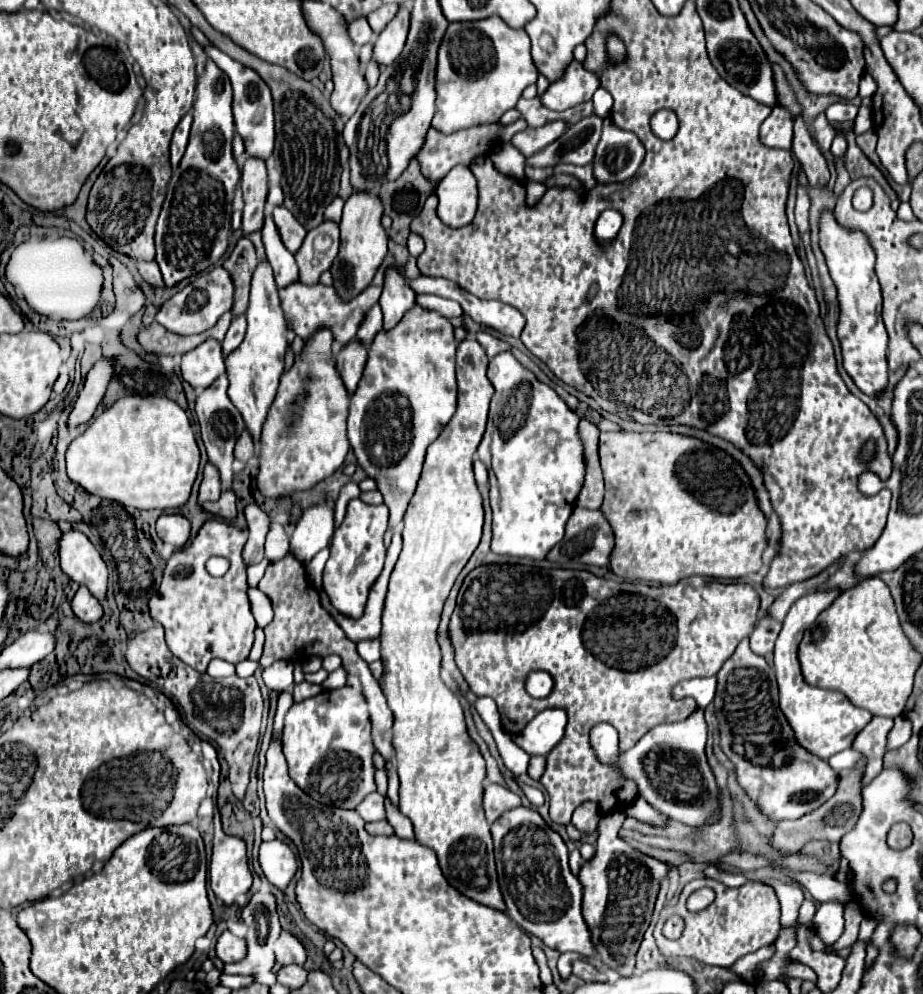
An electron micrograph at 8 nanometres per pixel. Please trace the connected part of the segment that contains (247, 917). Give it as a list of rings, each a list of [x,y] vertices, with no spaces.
[[[268,890],[256,892],[250,902],[242,910],[242,920],[248,926],[246,942],[248,942],[248,956],[240,962],[224,964],[226,974],[242,974],[242,976],[256,976],[260,972],[270,972],[274,968],[274,942],[280,936],[280,922],[278,922],[278,912],[276,912],[276,898]]]

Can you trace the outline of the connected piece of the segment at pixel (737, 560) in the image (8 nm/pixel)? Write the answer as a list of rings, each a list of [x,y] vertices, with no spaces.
[[[604,432],[600,434],[600,464],[602,464],[602,474],[606,482],[606,494],[604,502],[598,508],[606,520],[610,522],[610,528],[614,532],[614,548],[610,554],[608,568],[626,580],[650,580],[650,582],[660,582],[660,584],[676,584],[682,578],[690,576],[710,576],[710,578],[744,578],[752,572],[758,572],[762,566],[762,552],[766,548],[766,518],[758,510],[754,490],[750,486],[750,480],[746,478],[744,470],[734,462],[728,454],[724,454],[718,448],[712,448],[696,438],[680,436],[680,434],[670,434],[670,432]]]

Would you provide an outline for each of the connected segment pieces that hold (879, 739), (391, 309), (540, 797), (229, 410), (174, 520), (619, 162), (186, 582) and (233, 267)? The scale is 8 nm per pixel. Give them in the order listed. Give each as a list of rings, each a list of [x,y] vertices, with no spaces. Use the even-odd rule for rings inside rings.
[[[874,716],[864,730],[858,732],[858,736],[852,742],[852,748],[868,758],[869,773],[864,773],[862,777],[862,787],[865,787],[883,769],[882,758],[886,754],[886,736],[892,728],[892,718],[880,718]]]
[[[396,266],[384,270],[384,286],[380,296],[380,306],[384,312],[384,328],[396,326],[402,320],[402,314],[416,302],[414,290],[408,286],[404,274]]]
[[[520,782],[517,783],[524,790],[524,794],[530,800],[530,804],[534,804],[534,806],[542,806],[544,804],[544,794],[538,788],[532,788],[532,786],[527,786]]]
[[[222,374],[208,388],[204,388],[196,396],[196,416],[198,416],[200,428],[202,428],[202,440],[204,440],[208,458],[210,458],[210,462],[214,466],[218,466],[222,486],[230,488],[232,478],[234,478],[234,468],[232,468],[232,462],[234,462],[234,442],[236,442],[238,434],[244,428],[244,420],[238,414],[238,410],[234,408],[234,404],[230,402],[230,398],[226,396],[226,386],[228,386],[228,380],[226,380],[226,374]]]
[[[164,514],[156,522],[156,532],[164,542],[182,548],[190,538],[190,522],[180,514]]]
[[[604,118],[602,138],[592,160],[592,174],[598,184],[628,180],[644,158],[644,146],[634,132],[618,128],[610,118]]]
[[[216,520],[206,522],[188,546],[170,556],[162,584],[148,602],[152,618],[166,630],[170,652],[198,672],[206,672],[212,658],[238,664],[248,658],[252,648],[256,622],[246,594],[246,566],[240,556],[244,542],[246,532],[238,530],[234,524]],[[212,556],[224,556],[230,560],[230,570],[222,578],[214,578],[206,570],[206,562]]]
[[[242,236],[236,242],[230,256],[222,264],[232,274],[234,288],[236,288],[232,314],[244,314],[246,312],[248,292],[250,292],[250,278],[252,278],[252,272],[254,272],[256,264],[258,264],[258,260],[256,260],[256,254],[254,254],[254,244],[250,242],[248,236]]]

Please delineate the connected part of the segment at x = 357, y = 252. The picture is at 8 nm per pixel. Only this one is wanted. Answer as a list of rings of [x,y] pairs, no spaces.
[[[356,190],[344,204],[342,220],[340,220],[340,254],[336,256],[332,264],[332,276],[334,276],[334,288],[344,300],[354,298],[360,294],[362,288],[366,288],[378,266],[382,264],[388,248],[388,236],[382,228],[382,214],[384,214],[384,202],[378,198],[376,192]]]

